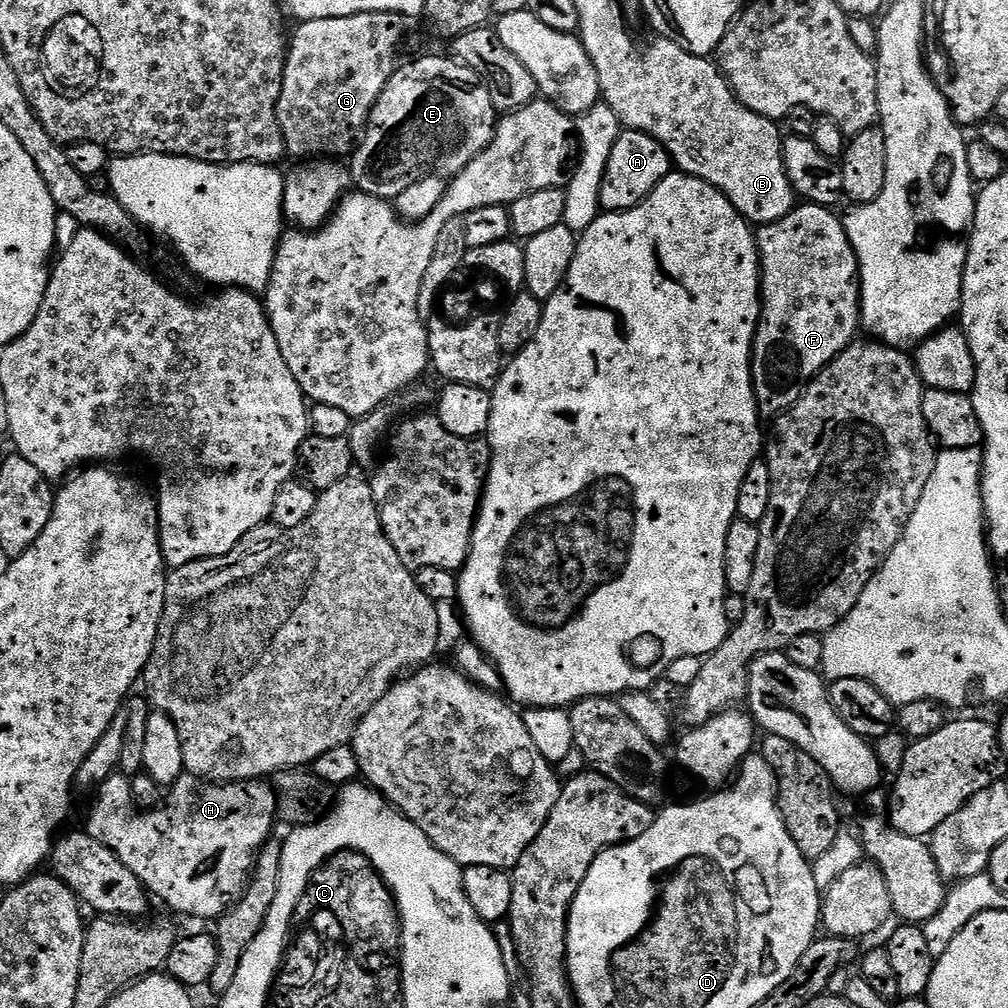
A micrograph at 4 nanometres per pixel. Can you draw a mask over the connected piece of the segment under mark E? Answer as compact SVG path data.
M445 56L401 63L386 82L364 136L350 157L352 183L359 191L395 201L402 190L427 176L457 176L490 146L498 113L488 85L477 72Z

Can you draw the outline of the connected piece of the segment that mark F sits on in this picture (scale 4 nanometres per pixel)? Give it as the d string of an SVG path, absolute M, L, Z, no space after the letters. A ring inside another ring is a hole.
M797 203L786 218L763 225L756 232L760 249L760 325L752 344L752 385L761 417L775 418L792 408L814 377L842 350L852 345L861 331L860 263L844 229L844 221L831 208Z

